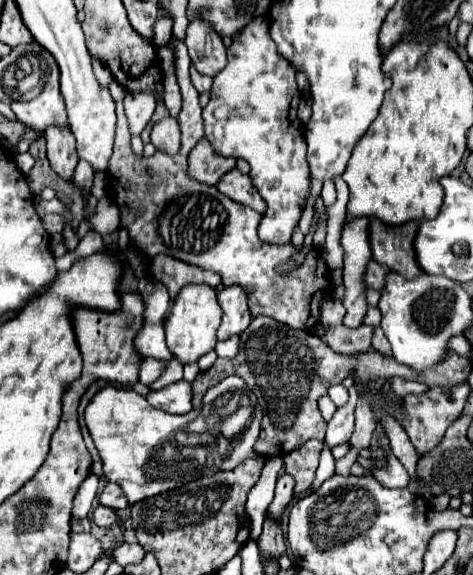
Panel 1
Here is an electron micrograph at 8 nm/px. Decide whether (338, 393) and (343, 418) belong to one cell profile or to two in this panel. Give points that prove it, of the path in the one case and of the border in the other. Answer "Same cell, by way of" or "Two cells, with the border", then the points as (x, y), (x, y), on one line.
Two cells, with the border (338, 408), (348, 403), (348, 388)

